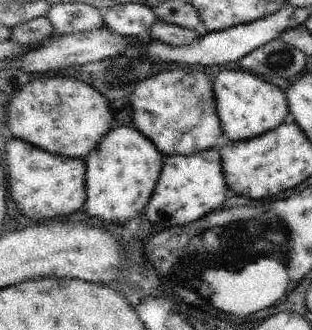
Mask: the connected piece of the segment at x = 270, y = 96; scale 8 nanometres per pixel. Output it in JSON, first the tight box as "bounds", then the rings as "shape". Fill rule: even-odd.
{"bounds":[213,71,290,141],"shape":[[[217,71],[213,78],[216,115],[227,141],[245,141],[274,131],[285,123],[290,108],[287,97],[279,87],[244,71]]]}

